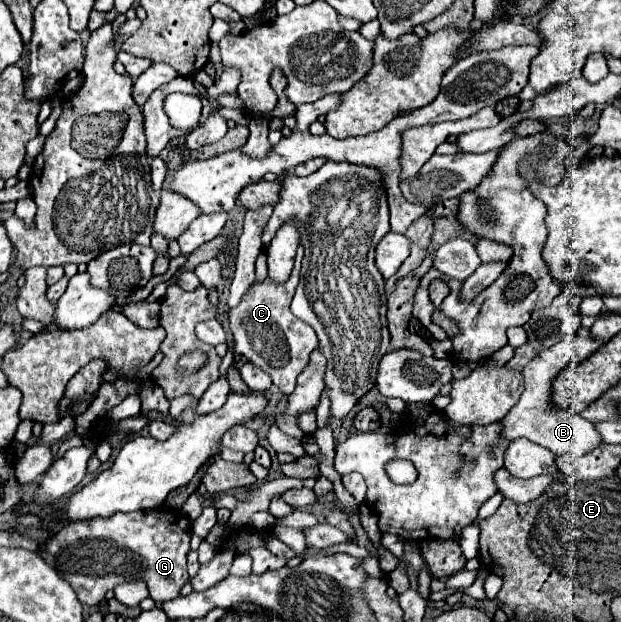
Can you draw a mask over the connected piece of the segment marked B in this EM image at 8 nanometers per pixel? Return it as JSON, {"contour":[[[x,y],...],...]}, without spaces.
{"contour":[[[580,335],[564,337],[556,345],[544,349],[544,353],[538,353],[522,371],[524,375],[524,393],[520,395],[520,401],[508,411],[508,415],[500,421],[502,437],[508,437],[510,441],[518,437],[526,437],[542,447],[548,447],[556,455],[572,455],[582,457],[596,449],[596,445],[602,445],[600,433],[596,433],[596,427],[588,423],[586,419],[578,417],[570,409],[552,409],[550,407],[550,383],[552,379],[570,363],[580,363],[586,357],[590,357],[602,341],[598,339],[584,339]]]}

